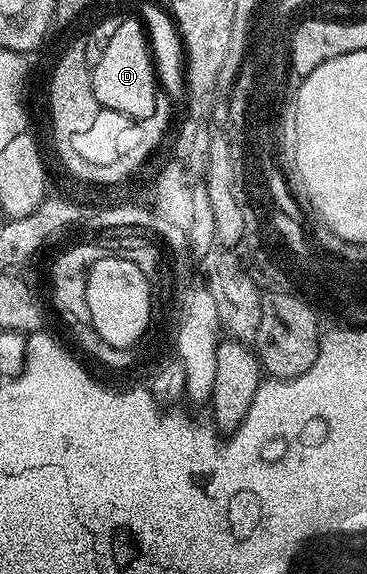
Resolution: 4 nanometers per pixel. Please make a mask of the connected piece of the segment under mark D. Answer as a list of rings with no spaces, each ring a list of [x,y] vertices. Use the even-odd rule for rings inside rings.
[[[122,19],[119,30],[111,37],[107,50],[99,57],[99,62],[91,65],[93,93],[98,105],[110,108],[132,120],[142,120],[155,114],[155,102],[159,91],[158,77],[154,71],[153,55],[145,25],[140,19]]]

